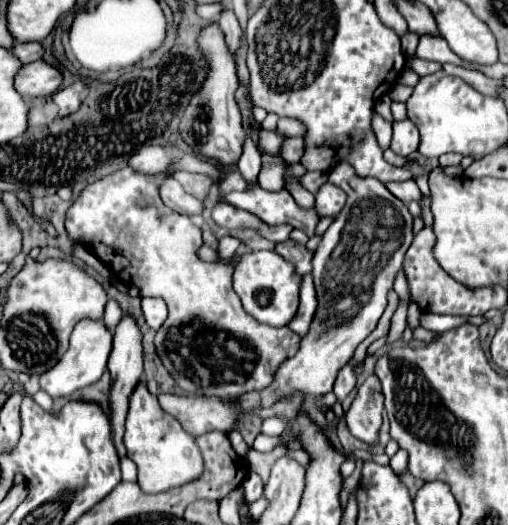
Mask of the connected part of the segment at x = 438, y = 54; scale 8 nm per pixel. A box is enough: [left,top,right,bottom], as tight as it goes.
[417,35,479,69]

